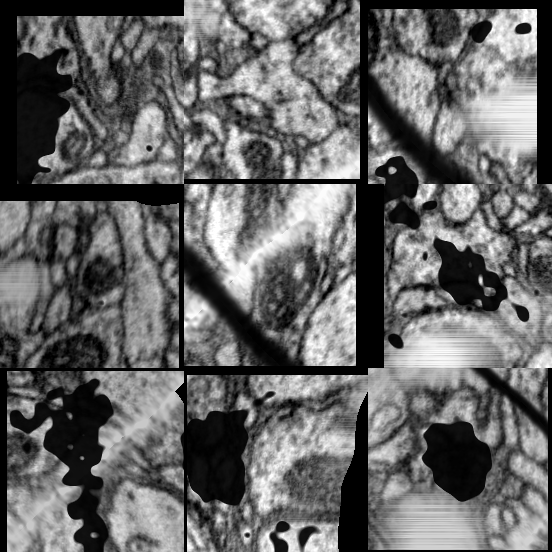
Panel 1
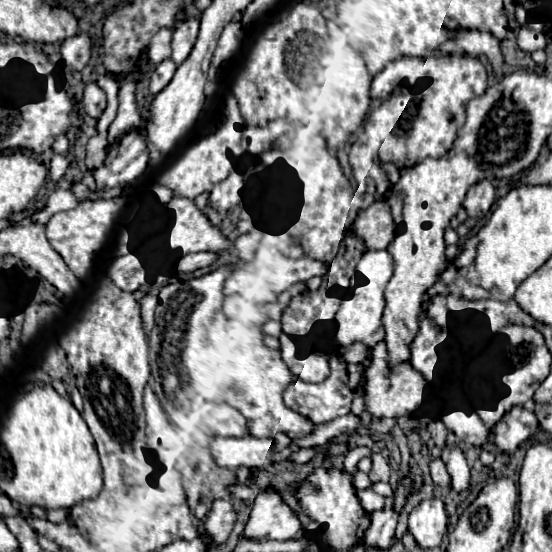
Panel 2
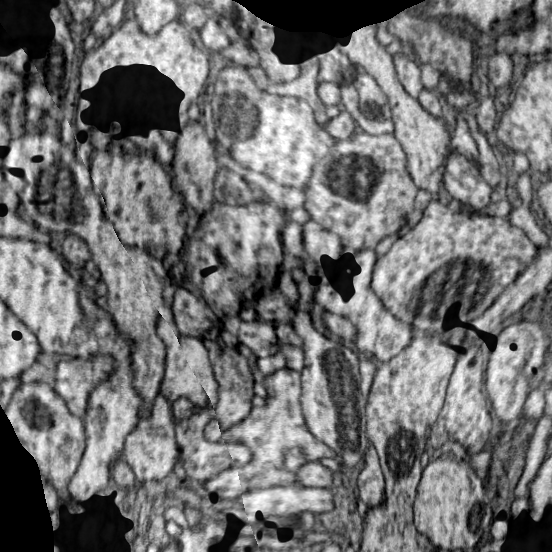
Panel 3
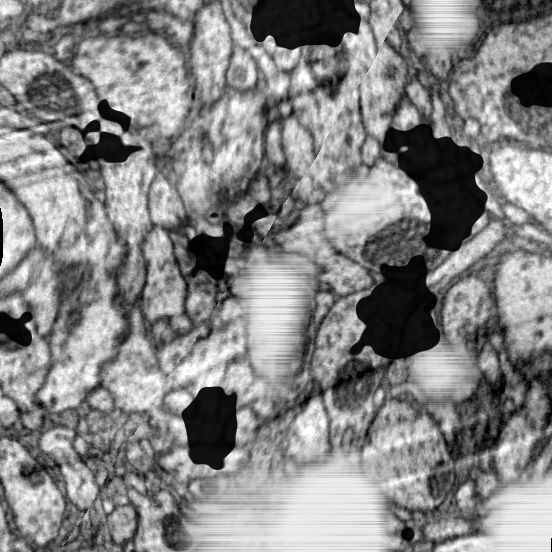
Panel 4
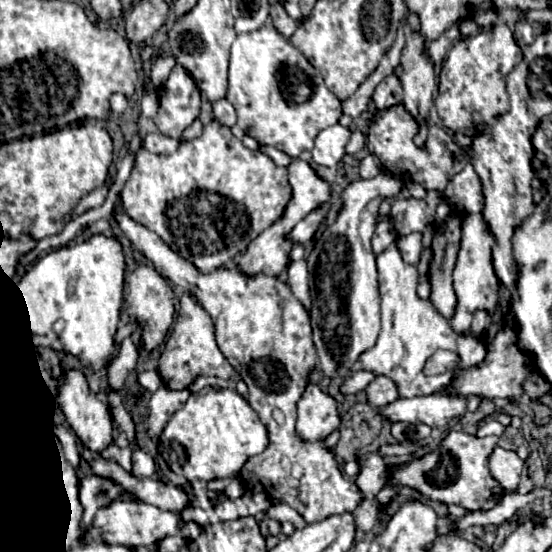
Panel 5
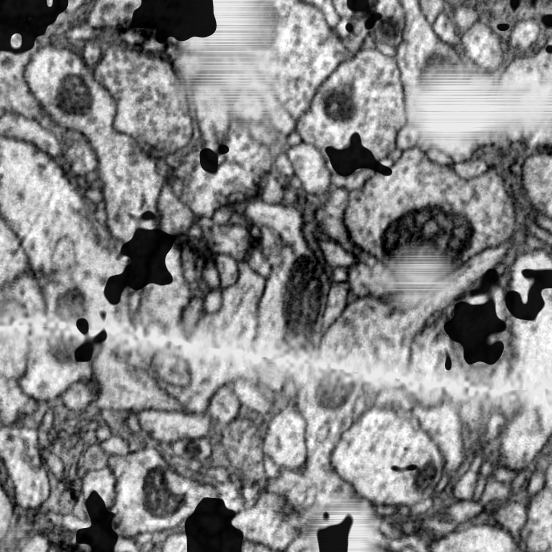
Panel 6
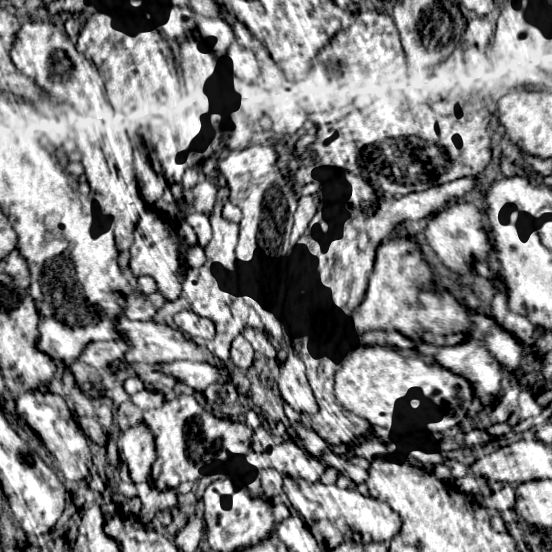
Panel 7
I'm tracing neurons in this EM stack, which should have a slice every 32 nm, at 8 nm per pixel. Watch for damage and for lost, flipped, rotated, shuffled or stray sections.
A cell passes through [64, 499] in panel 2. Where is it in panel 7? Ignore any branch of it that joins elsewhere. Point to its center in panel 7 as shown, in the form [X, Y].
[392, 392]

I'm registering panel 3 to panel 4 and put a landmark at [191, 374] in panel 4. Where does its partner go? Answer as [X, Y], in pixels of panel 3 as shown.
[246, 433]

